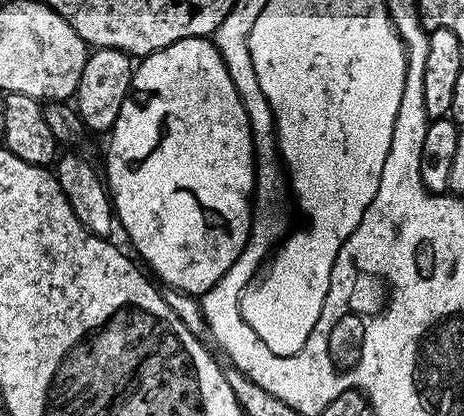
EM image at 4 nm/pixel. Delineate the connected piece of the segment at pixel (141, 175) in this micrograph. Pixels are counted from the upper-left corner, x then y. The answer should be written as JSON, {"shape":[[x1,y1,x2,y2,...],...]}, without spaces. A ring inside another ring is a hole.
{"shape":[[179,39,171,47,140,58,127,99,119,107,119,119,115,119,107,140,109,150,105,153,103,177,116,220,133,244,132,252,149,264,148,272,162,286,194,295,211,291,227,275,227,267,239,259,247,243,255,184,251,123,243,99,235,91,235,83,231,83,231,75,227,75,227,67,212,40]]}

